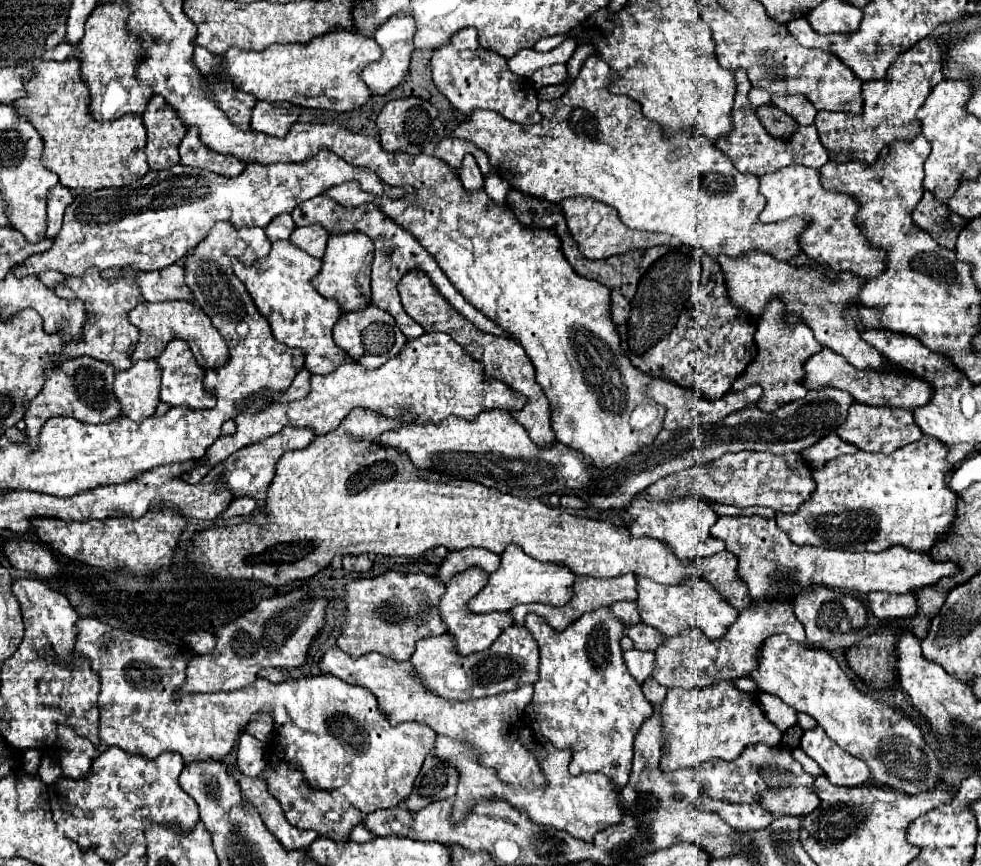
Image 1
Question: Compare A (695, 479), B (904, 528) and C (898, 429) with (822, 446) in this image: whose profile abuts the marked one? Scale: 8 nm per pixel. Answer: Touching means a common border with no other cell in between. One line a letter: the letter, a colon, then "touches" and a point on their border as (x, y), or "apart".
A: touches (805, 461)
B: touches (835, 458)
C: touches (845, 441)

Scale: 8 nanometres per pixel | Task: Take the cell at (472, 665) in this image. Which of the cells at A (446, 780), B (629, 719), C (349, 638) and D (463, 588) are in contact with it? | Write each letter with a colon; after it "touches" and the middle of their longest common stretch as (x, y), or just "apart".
A: apart
B: touches (538, 652)
C: touches (421, 639)
D: touches (473, 652)

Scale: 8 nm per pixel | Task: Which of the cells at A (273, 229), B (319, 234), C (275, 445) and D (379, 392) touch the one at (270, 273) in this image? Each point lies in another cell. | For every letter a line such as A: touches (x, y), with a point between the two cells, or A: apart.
A: touches (279, 240)
B: touches (303, 250)
C: apart
D: touches (328, 372)

